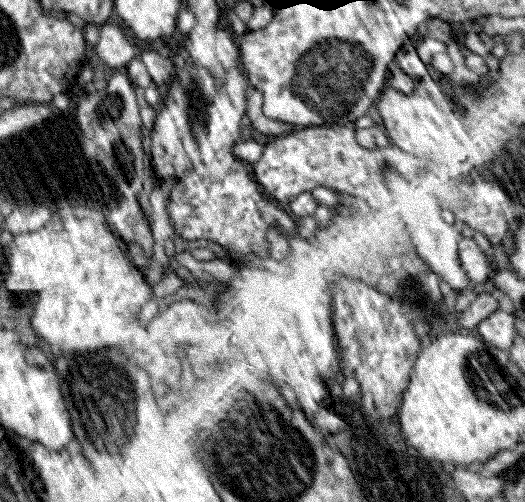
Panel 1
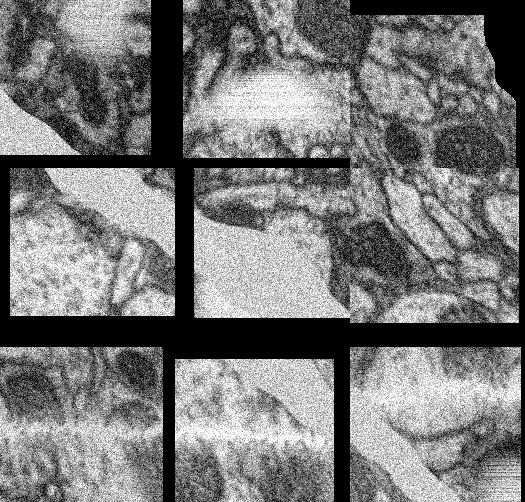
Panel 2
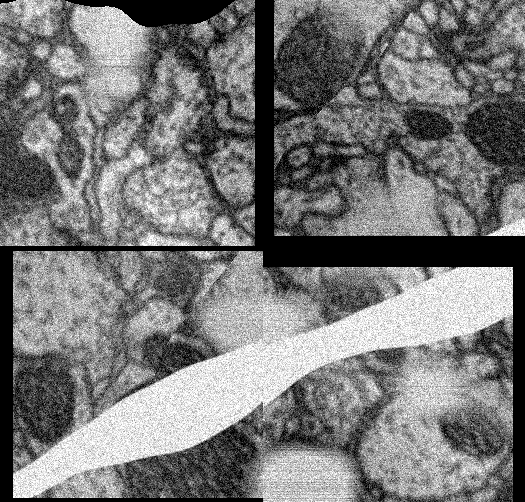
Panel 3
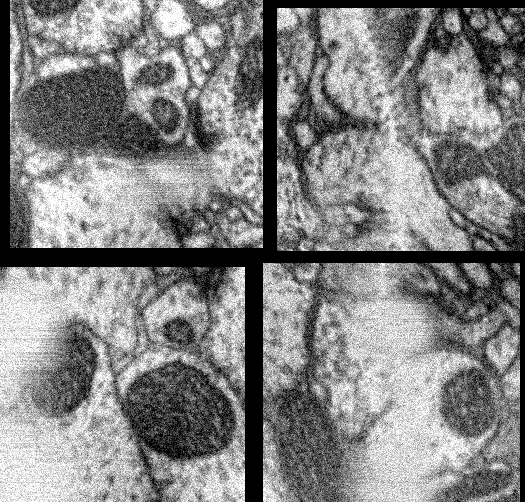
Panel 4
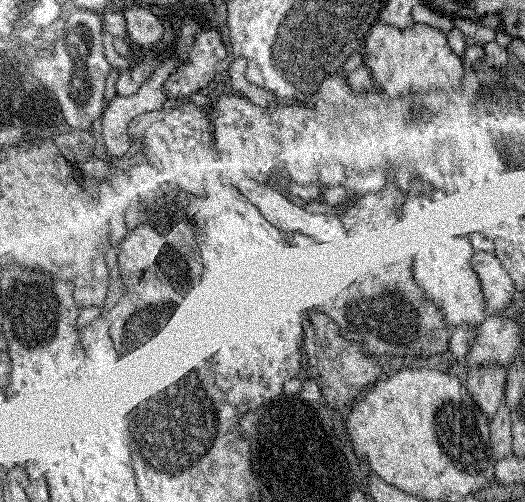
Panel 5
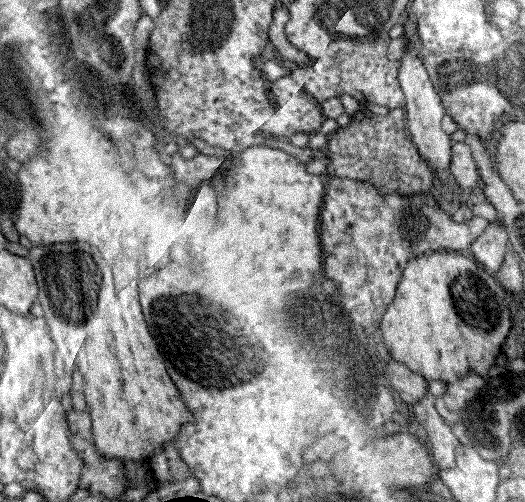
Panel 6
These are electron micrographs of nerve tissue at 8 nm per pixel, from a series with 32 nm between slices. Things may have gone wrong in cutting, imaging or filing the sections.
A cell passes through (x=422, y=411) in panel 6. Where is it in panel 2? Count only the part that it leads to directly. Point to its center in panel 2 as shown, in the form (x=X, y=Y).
(x=459, y=484)

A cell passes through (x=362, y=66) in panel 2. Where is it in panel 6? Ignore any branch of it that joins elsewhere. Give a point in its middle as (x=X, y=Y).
(x=451, y=12)

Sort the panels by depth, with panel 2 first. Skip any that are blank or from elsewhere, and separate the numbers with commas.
2, 5, 3, 1, 4, 6

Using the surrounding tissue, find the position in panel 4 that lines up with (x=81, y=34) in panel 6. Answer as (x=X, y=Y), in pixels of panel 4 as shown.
(x=135, y=92)

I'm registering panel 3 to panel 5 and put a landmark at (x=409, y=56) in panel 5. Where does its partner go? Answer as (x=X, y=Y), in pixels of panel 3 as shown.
(x=420, y=84)

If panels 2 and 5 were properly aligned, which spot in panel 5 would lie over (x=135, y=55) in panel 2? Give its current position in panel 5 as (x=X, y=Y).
(x=135, y=42)

